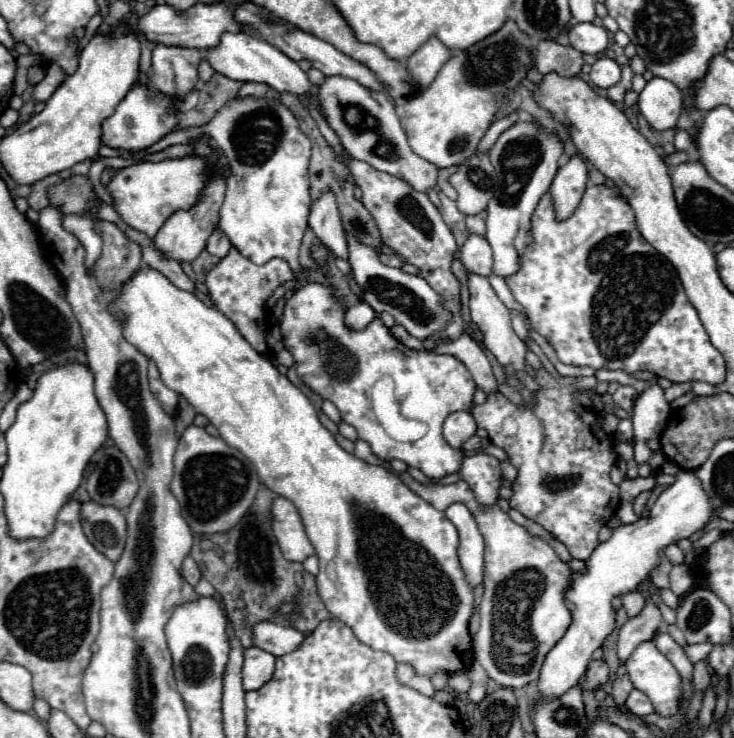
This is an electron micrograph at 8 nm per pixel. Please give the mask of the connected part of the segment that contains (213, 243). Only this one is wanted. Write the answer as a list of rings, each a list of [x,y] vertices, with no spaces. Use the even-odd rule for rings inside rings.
[[[216,229],[212,235],[210,235],[210,239],[208,239],[208,245],[206,245],[206,251],[210,253],[210,255],[214,255],[214,257],[218,257],[218,259],[224,259],[226,255],[228,255],[228,251],[230,251],[230,241]]]

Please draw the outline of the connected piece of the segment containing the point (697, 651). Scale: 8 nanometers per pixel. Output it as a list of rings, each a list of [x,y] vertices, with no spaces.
[[[698,643],[698,645],[688,645],[688,647],[686,647],[688,659],[690,659],[692,663],[698,663],[698,661],[702,661],[702,659],[706,659],[706,657],[710,655],[712,647],[714,647],[712,643]]]

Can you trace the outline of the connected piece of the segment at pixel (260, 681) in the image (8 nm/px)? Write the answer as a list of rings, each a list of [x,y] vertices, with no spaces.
[[[250,647],[244,651],[244,665],[242,665],[242,687],[244,691],[260,689],[266,681],[270,681],[274,673],[276,657],[258,649]]]

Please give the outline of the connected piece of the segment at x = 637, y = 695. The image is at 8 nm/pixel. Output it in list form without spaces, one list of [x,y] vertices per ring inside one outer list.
[[[632,689],[632,693],[626,699],[626,707],[628,707],[628,711],[632,711],[638,717],[650,715],[654,711],[654,705],[650,703],[650,699],[642,691],[638,691],[638,689]]]

